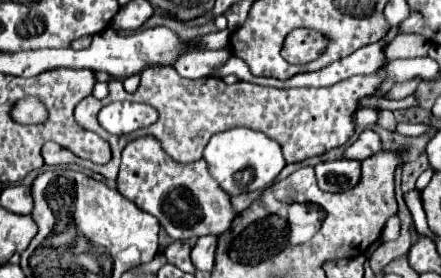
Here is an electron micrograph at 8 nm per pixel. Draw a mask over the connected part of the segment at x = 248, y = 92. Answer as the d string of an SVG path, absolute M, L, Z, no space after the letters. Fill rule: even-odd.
M154 66L146 68L142 72L140 86L134 94L128 94L122 86L120 80L108 82L110 94L104 100L98 100L94 96L86 96L74 110L74 116L78 124L86 130L96 132L102 136L110 148L112 148L112 158L108 164L92 164L88 160L80 160L70 150L62 148L60 144L44 144L42 156L46 164L80 164L84 168L90 168L92 172L102 174L108 180L118 178L118 166L120 166L120 154L124 146L144 134L154 136L164 152L178 162L178 164L192 164L202 158L202 152L208 144L208 140L224 130L230 128L250 128L266 134L270 140L276 140L282 148L282 154L286 162L302 162L312 156L320 156L330 148L342 146L350 140L354 134L354 122L352 114L358 108L358 100L362 96L372 96L378 84L382 82L380 74L370 74L370 76L352 76L344 82L338 82L328 88L290 88L290 90L278 90L278 88L264 88L248 82L236 82L232 86L224 84L222 78L208 76L208 78L182 78L178 76L170 66ZM116 100L130 100L130 102L142 102L158 112L158 120L148 126L146 130L126 134L126 136L110 136L96 120L98 112Z

